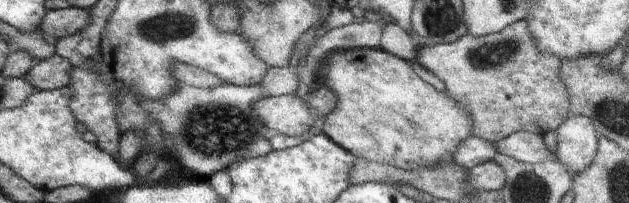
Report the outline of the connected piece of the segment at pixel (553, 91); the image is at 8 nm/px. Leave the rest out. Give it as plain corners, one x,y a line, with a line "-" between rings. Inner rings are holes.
525,19
496,33
482,36
467,34
452,43
425,43
417,51
416,61
437,76
445,84
451,98
457,100
471,114
474,119
471,135
487,142
496,143
519,131
543,136
556,131
563,120
571,115
569,92
561,82
561,59
553,54
539,52
537,42
533,40
533,32
529,32
529,24

